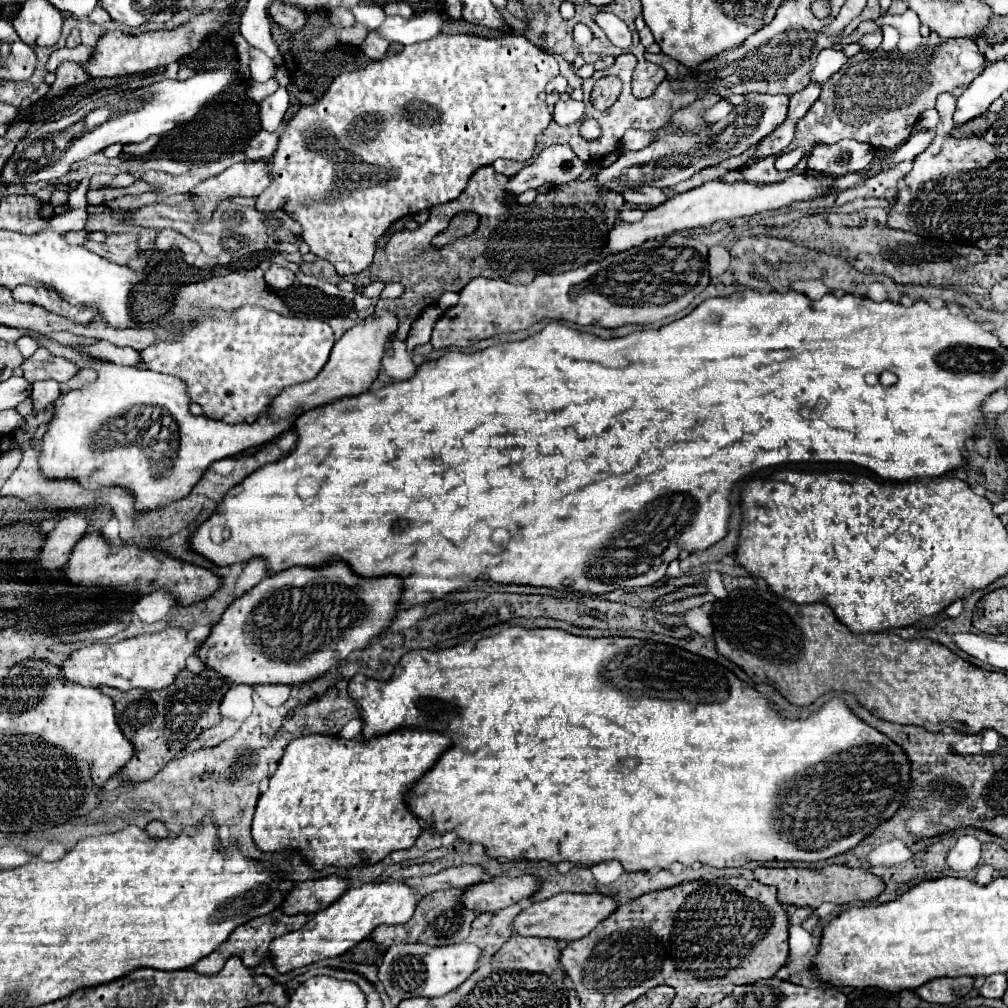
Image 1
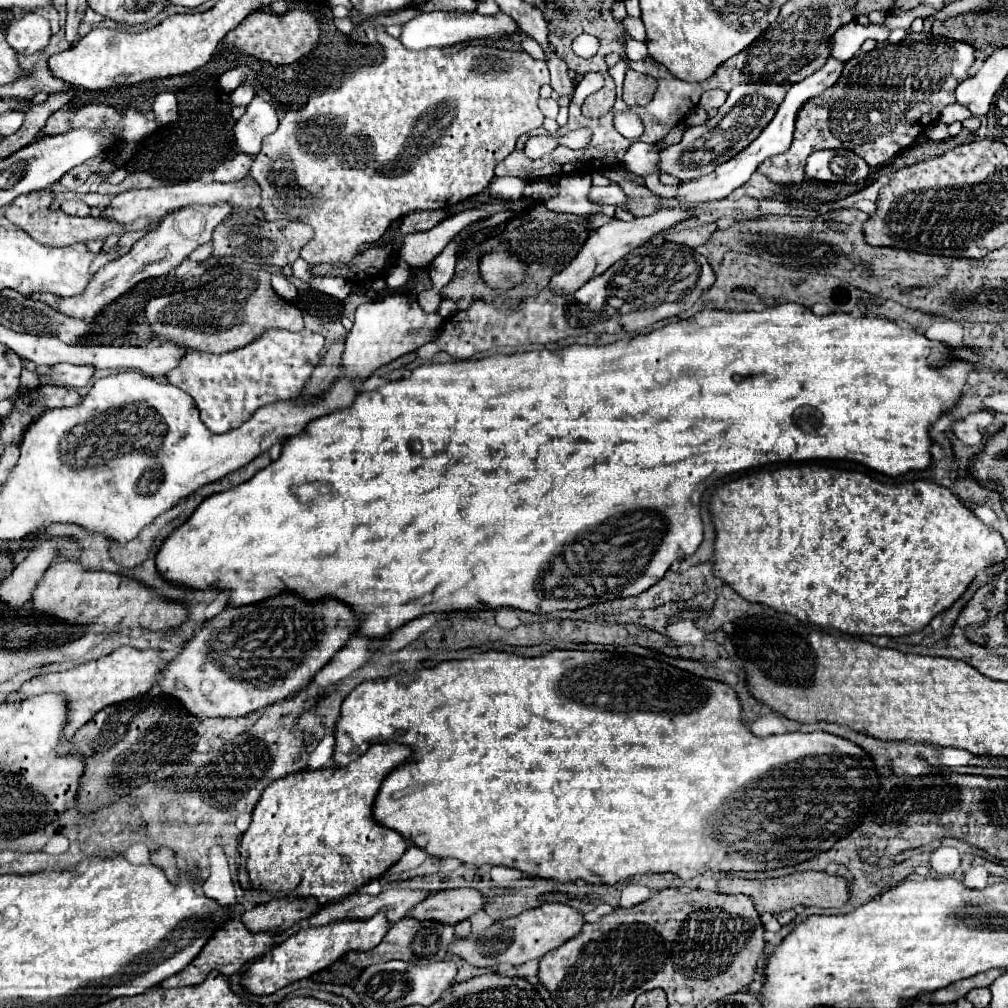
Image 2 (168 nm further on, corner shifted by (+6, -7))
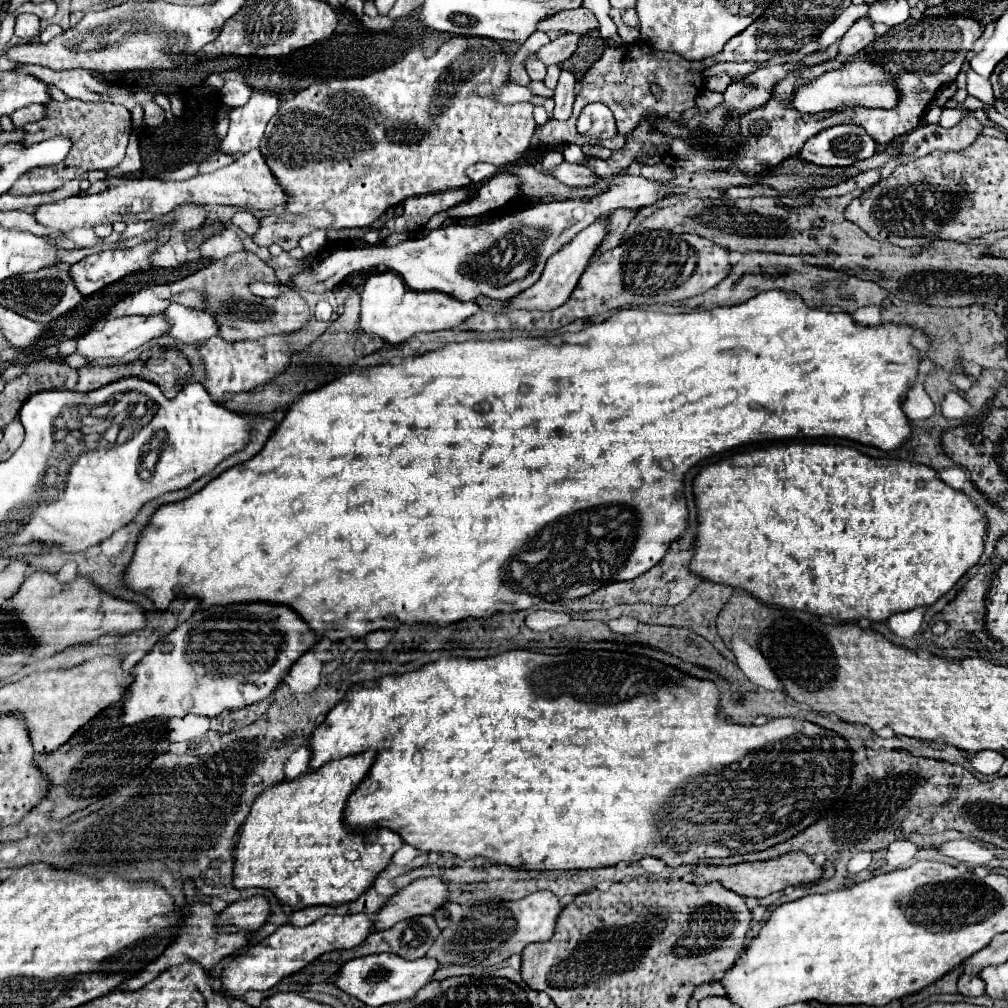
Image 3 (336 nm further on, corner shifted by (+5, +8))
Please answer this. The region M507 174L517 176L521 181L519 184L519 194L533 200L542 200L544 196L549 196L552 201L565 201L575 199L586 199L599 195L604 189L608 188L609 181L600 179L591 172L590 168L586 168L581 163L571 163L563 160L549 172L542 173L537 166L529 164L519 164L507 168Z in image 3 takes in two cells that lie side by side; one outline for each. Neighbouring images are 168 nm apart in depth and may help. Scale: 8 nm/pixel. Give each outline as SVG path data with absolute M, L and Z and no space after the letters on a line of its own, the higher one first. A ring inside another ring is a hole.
M563 160L554 168L550 169L549 175L559 179L567 187L584 188L591 187L592 184L599 183L600 178L591 172L590 168L586 168L581 163L571 163Z
M519 164L507 168L507 174L517 176L521 181L519 184L519 194L533 200L542 200L544 196L549 196L552 201L565 201L575 199L586 199L599 195L608 188L609 181L600 179L599 183L592 184L591 187L573 188L567 187L559 179L549 175L549 172L542 173L537 166L529 164Z

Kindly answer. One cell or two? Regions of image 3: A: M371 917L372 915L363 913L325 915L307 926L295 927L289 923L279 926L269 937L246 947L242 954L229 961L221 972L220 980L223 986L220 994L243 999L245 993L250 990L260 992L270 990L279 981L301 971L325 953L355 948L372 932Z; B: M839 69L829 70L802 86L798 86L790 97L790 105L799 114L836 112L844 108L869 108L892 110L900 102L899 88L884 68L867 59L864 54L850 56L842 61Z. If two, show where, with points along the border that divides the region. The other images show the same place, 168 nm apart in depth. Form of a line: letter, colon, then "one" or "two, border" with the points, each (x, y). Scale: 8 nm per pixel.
A: one
B: one

